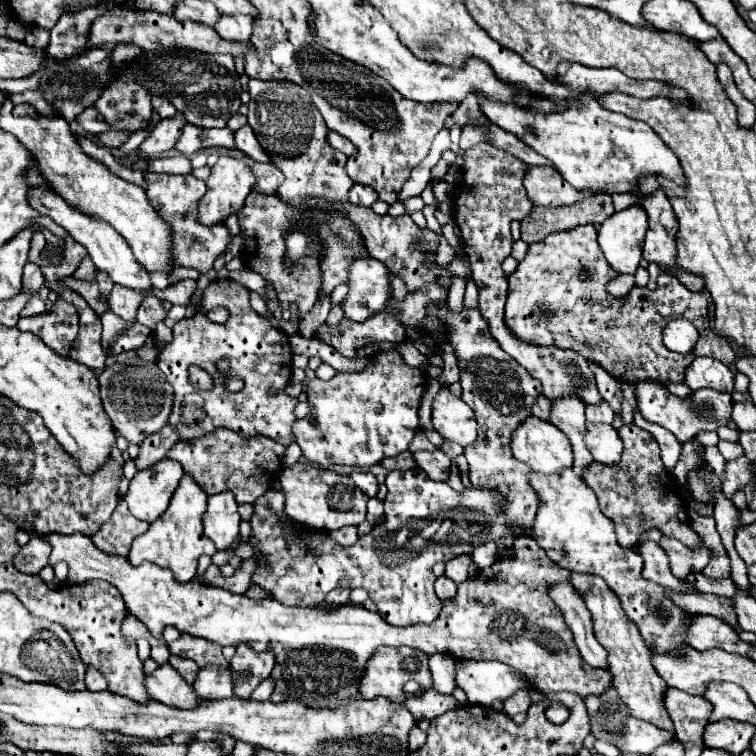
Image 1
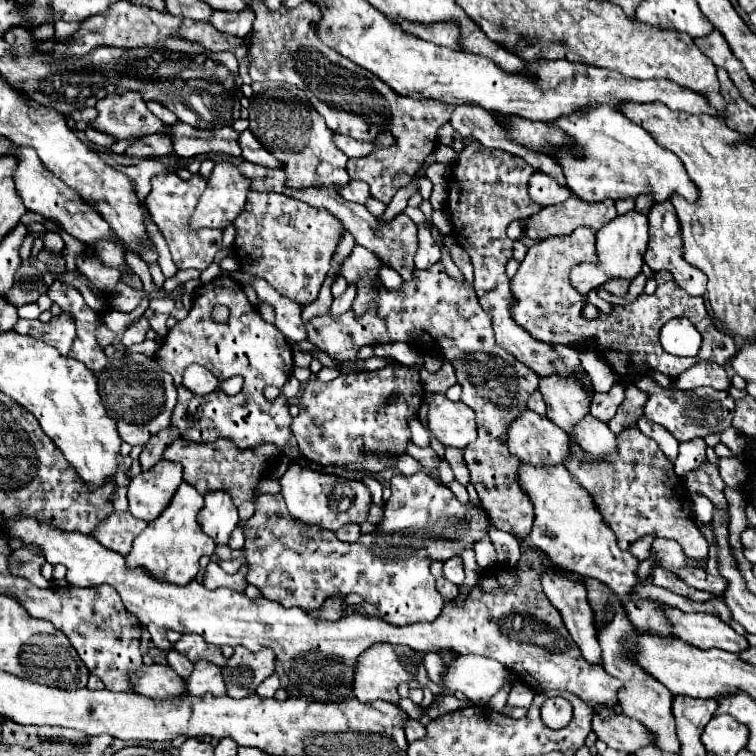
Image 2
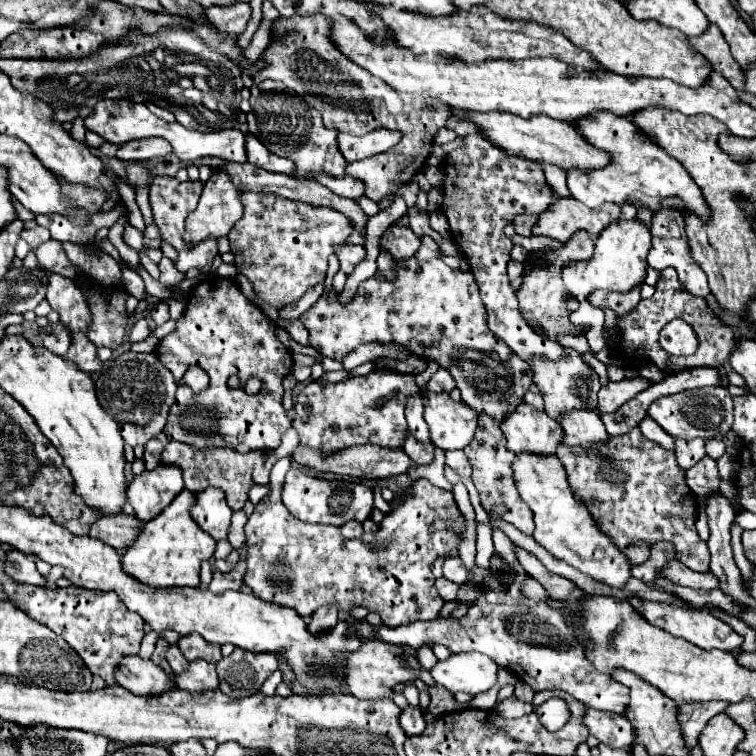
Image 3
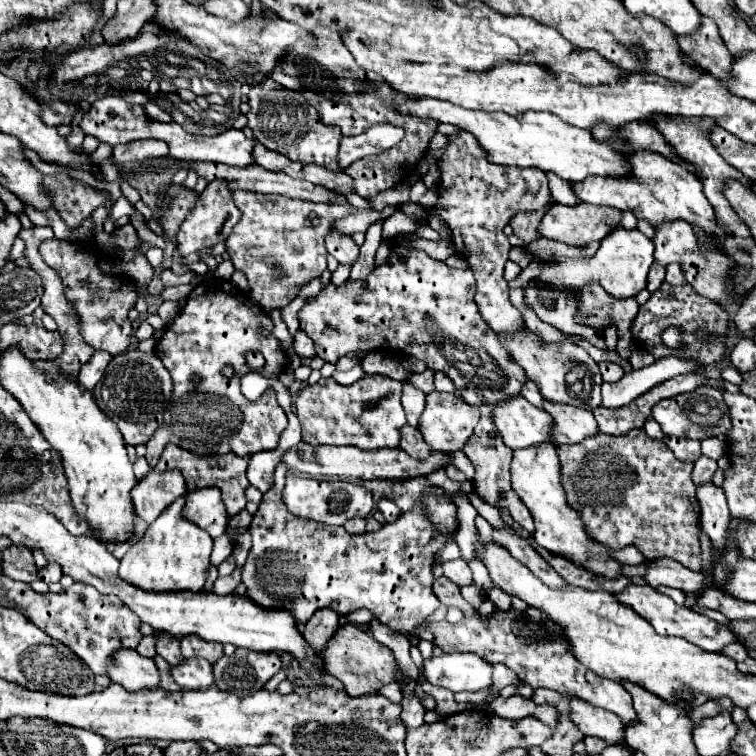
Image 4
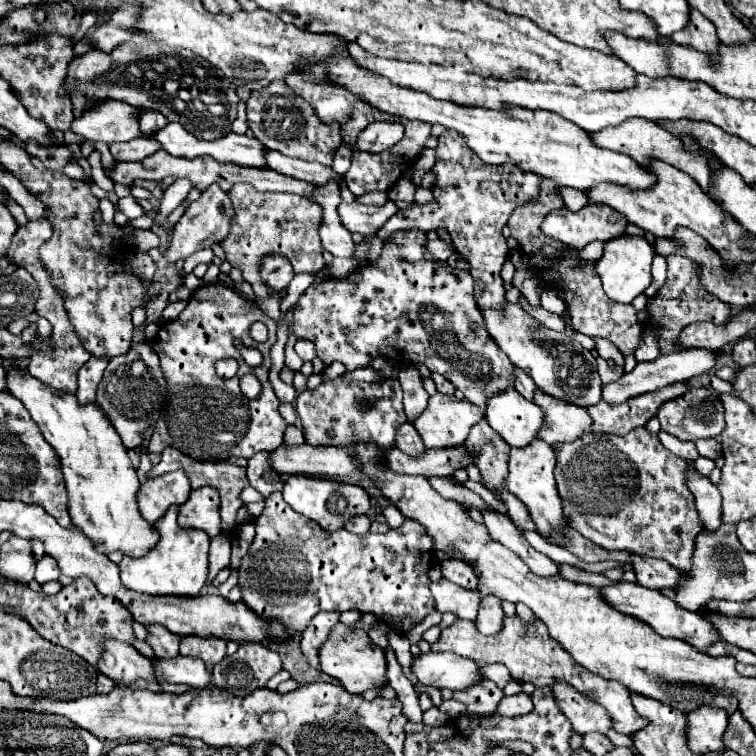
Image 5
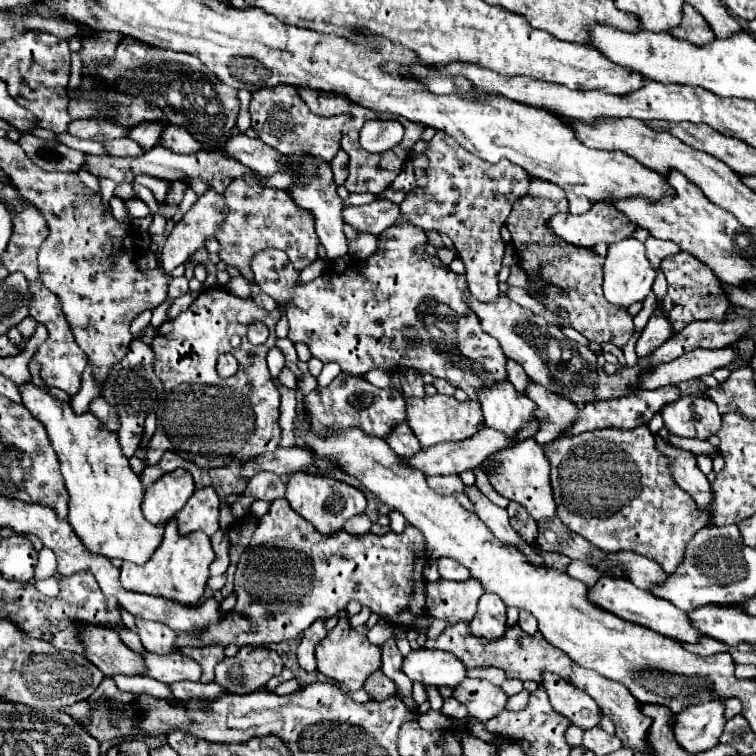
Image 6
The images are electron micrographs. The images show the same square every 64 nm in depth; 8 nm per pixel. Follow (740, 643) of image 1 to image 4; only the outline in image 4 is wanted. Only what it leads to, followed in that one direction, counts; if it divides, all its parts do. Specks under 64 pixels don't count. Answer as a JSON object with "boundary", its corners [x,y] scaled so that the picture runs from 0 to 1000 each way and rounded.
{"boundary":[[[831,772],[823,783],[812,786],[815,794],[831,804],[836,804],[844,815],[849,815],[852,820],[857,820],[865,833],[876,841],[897,841],[897,844],[905,844],[921,854],[926,854],[929,860],[937,860],[937,862],[950,862],[955,860],[958,854],[974,849],[974,841],[960,831],[960,828],[952,828],[950,823],[918,810],[915,804],[907,804],[907,802],[897,802],[889,791],[873,786],[870,780],[860,778],[860,775],[841,775],[841,772]]]}

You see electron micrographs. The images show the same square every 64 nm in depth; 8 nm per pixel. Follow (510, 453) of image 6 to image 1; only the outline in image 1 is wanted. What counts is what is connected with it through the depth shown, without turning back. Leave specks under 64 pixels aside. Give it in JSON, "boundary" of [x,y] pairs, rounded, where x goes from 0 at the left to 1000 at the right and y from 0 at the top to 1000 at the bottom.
{"boundary":[[[754,619],[738,630],[717,630],[714,624],[701,624],[698,635],[712,653],[712,677],[701,709],[706,709],[706,714],[722,725],[728,741],[754,757],[772,757],[799,765],[820,791],[820,799],[831,817],[844,828],[854,854],[876,865],[897,865],[907,852],[905,841],[913,815],[886,796],[881,786],[889,780],[873,778],[849,765],[849,735],[833,725],[817,722],[812,714],[812,693],[794,677],[791,661],[775,638],[765,632]]]}

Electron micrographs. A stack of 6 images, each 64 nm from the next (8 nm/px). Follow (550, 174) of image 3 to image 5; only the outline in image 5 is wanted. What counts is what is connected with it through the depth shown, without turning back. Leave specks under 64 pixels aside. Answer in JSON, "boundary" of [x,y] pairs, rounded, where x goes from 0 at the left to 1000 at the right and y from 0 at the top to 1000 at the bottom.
{"boundary":[[[741,249],[741,257],[743,257],[743,262],[746,262],[746,267],[749,267],[749,275],[751,275],[751,278],[765,280],[765,278],[770,278],[770,275],[778,270],[775,257],[762,254],[759,249]]]}

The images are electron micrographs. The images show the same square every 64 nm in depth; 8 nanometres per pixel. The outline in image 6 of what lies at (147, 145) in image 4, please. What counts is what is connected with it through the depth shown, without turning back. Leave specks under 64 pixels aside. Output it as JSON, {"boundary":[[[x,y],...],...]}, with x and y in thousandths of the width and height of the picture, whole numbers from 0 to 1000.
{"boundary":[[[167,183],[167,185],[140,185],[138,198],[146,201],[148,206],[185,206],[185,204],[190,204],[190,198],[172,183]]]}

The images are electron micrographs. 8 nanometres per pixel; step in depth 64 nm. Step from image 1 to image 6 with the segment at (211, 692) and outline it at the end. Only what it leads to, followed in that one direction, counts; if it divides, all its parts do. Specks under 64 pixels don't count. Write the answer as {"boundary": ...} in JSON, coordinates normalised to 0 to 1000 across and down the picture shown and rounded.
{"boundary":[[[201,862],[188,865],[190,873],[190,894],[198,894],[204,899],[228,905],[238,899],[265,899],[267,884],[262,876],[251,873],[249,868],[241,868],[241,862],[230,862],[230,868],[204,868]]]}

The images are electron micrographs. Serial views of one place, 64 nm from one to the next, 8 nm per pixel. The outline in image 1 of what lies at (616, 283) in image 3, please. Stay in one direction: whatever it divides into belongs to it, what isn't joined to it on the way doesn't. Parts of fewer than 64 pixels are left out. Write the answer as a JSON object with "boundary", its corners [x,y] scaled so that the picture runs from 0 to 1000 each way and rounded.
{"boundary":[[[847,272],[815,280],[791,302],[794,331],[812,360],[839,362],[844,357],[854,304],[857,286]]]}

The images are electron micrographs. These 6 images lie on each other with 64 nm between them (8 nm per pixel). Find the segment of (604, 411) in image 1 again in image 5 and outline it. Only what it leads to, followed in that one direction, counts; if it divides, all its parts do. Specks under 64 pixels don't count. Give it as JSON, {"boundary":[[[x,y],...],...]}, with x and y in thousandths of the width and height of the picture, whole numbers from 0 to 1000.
{"boundary":[[[915,460],[913,466],[910,463],[902,463],[902,466],[894,466],[894,468],[884,468],[884,471],[870,471],[862,479],[844,479],[836,492],[825,495],[820,503],[815,503],[810,508],[802,508],[799,516],[796,516],[796,526],[802,532],[810,532],[810,534],[823,534],[823,532],[833,529],[836,524],[865,519],[865,516],[878,513],[878,511],[886,511],[892,505],[910,505],[918,497],[926,497],[931,492],[939,492],[944,487],[944,481],[947,481],[950,468],[952,466]]]}

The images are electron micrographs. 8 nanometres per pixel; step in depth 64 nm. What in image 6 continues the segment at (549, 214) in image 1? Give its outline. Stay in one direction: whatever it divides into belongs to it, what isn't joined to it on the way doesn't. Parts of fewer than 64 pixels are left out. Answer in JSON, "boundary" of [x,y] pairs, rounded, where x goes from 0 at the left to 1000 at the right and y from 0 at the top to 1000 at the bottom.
{"boundary":[[[791,267],[767,286],[735,283],[728,291],[728,302],[754,323],[786,328],[794,320],[812,323],[831,315],[841,304],[841,296],[836,294],[833,304],[833,291],[812,270]]]}

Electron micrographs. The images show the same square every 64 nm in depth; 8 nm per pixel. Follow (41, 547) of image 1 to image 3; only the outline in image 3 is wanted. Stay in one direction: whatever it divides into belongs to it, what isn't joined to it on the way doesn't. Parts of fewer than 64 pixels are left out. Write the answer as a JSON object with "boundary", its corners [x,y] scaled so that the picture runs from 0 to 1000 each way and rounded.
{"boundary":[[[13,728],[8,733],[8,759],[24,770],[34,770],[34,772],[58,772],[61,767],[56,765],[56,759],[48,754],[45,746],[48,735],[45,733],[32,733],[24,728]]]}

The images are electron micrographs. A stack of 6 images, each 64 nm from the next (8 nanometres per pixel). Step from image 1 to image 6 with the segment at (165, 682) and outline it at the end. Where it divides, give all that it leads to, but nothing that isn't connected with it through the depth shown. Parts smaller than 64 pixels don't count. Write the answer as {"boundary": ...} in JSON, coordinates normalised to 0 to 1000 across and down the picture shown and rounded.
{"boundary":[[[103,825],[103,847],[114,854],[114,870],[140,894],[190,889],[188,868],[164,854],[148,831],[132,825]]]}

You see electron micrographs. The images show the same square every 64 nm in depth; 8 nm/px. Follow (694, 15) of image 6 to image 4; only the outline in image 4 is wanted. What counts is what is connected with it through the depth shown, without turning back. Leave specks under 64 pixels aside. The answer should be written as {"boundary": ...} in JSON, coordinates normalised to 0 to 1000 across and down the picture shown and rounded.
{"boundary":[[[926,21],[926,34],[918,40],[918,45],[897,46],[897,58],[905,70],[913,71],[942,101],[963,101],[968,71],[955,56],[950,34],[939,24]]]}

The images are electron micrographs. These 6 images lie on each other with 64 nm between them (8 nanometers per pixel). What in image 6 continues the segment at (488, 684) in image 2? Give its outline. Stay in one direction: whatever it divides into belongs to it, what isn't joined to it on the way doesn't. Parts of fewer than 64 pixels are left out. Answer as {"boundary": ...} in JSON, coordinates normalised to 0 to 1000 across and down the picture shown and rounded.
{"boundary":[[[563,857],[545,860],[532,876],[532,889],[545,902],[558,902],[563,907],[601,910],[616,897],[616,881],[595,862]]]}

